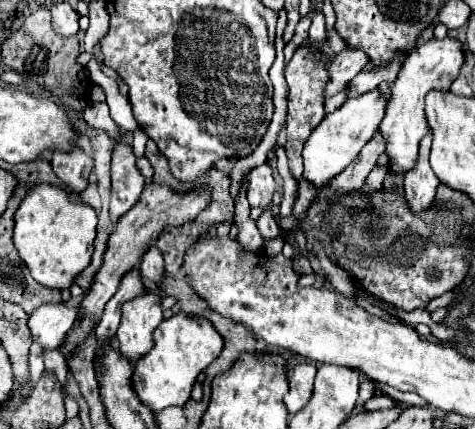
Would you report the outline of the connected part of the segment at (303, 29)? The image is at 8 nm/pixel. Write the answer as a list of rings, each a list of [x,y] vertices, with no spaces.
[[[301,17],[301,21],[297,23],[297,29],[295,29],[295,35],[293,39],[285,45],[285,59],[289,61],[293,51],[296,51],[297,47],[307,39],[307,31],[309,31],[309,25],[311,25],[311,17]]]

